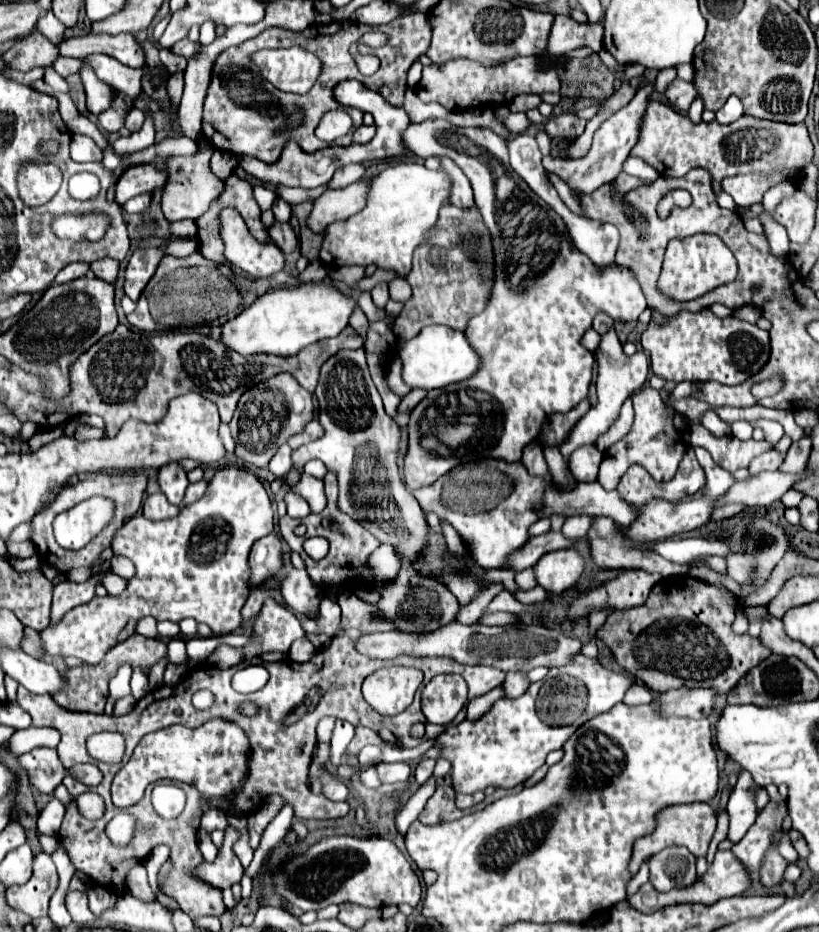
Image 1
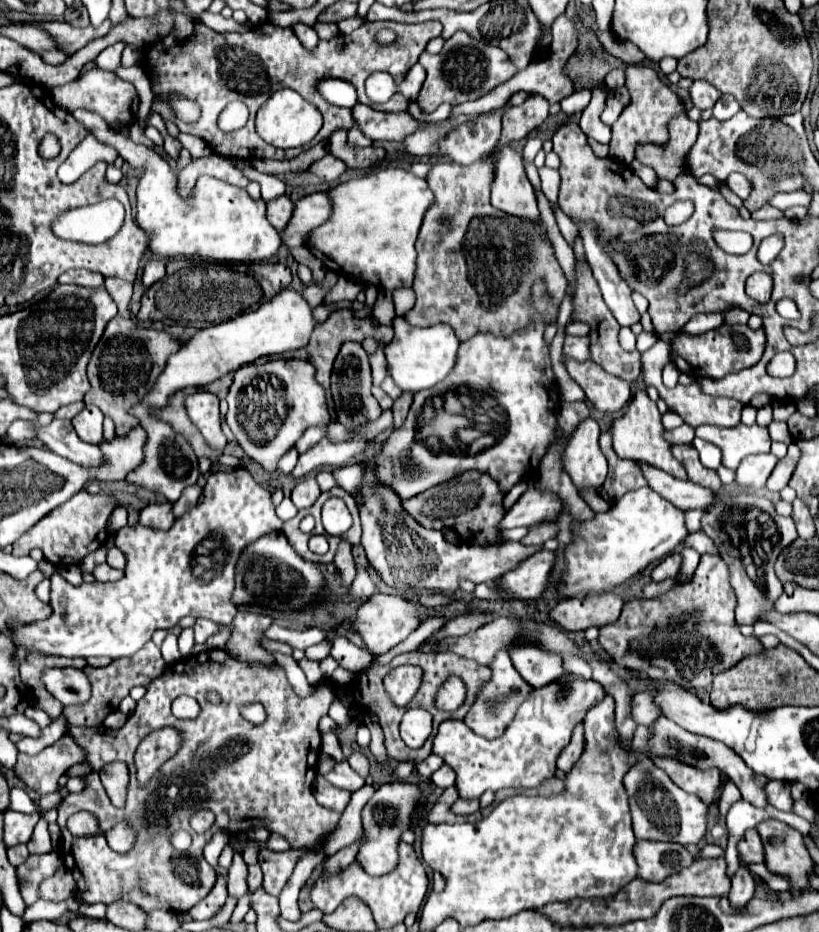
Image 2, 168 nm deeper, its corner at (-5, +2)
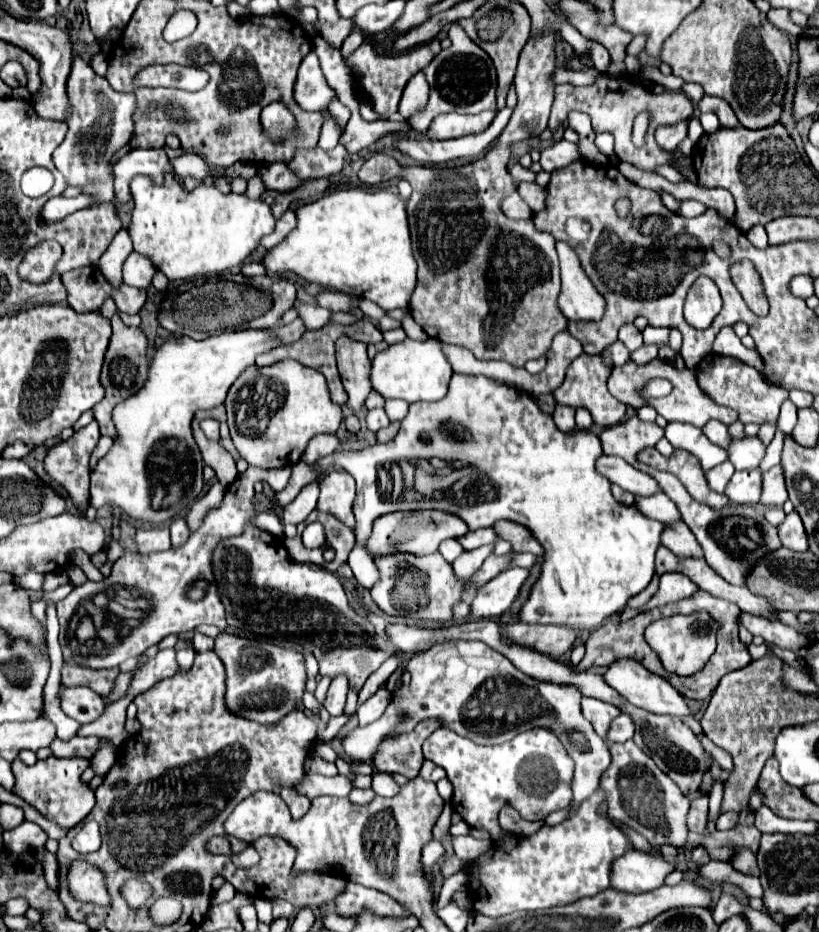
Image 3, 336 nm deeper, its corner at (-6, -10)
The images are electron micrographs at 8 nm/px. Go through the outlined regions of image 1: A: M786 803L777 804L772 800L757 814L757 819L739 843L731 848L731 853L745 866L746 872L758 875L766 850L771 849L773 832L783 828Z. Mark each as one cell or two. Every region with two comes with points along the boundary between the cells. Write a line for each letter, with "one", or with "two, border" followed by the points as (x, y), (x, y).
A: one

